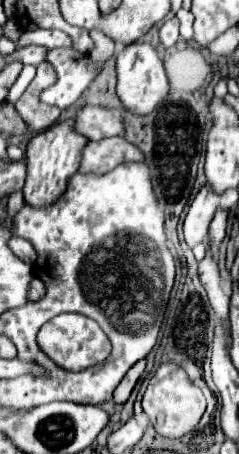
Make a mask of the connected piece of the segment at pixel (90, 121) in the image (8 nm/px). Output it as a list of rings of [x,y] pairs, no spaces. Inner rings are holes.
[[[85,104],[75,112],[75,130],[89,140],[101,140],[121,134],[123,118],[111,110],[105,110],[103,106]]]

